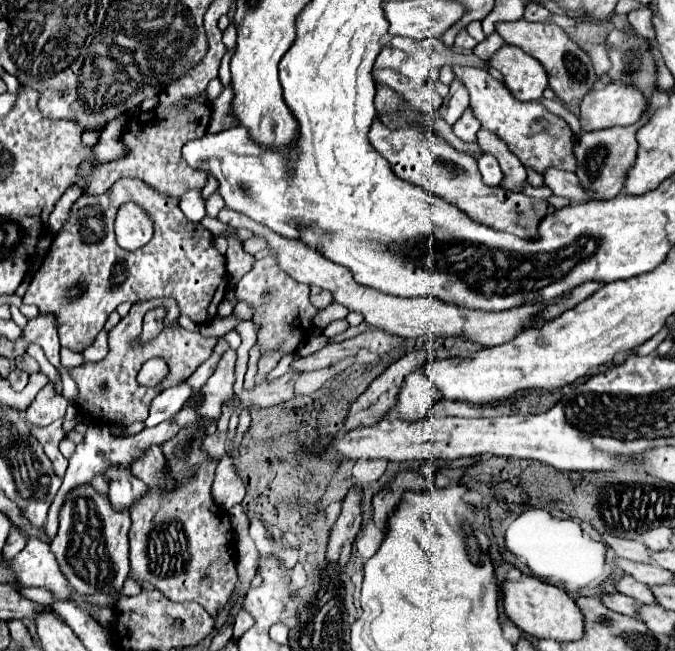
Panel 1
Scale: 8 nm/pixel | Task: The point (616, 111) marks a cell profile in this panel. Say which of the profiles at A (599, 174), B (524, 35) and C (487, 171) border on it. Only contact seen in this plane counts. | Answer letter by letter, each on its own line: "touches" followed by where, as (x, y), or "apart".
A: touches (618, 125)
B: touches (585, 95)
C: apart

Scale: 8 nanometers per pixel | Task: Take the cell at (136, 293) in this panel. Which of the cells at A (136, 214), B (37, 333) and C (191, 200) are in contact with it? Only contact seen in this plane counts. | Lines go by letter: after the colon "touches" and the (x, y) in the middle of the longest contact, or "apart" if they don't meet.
A: touches (146, 215)
B: touches (55, 323)
C: touches (185, 215)

